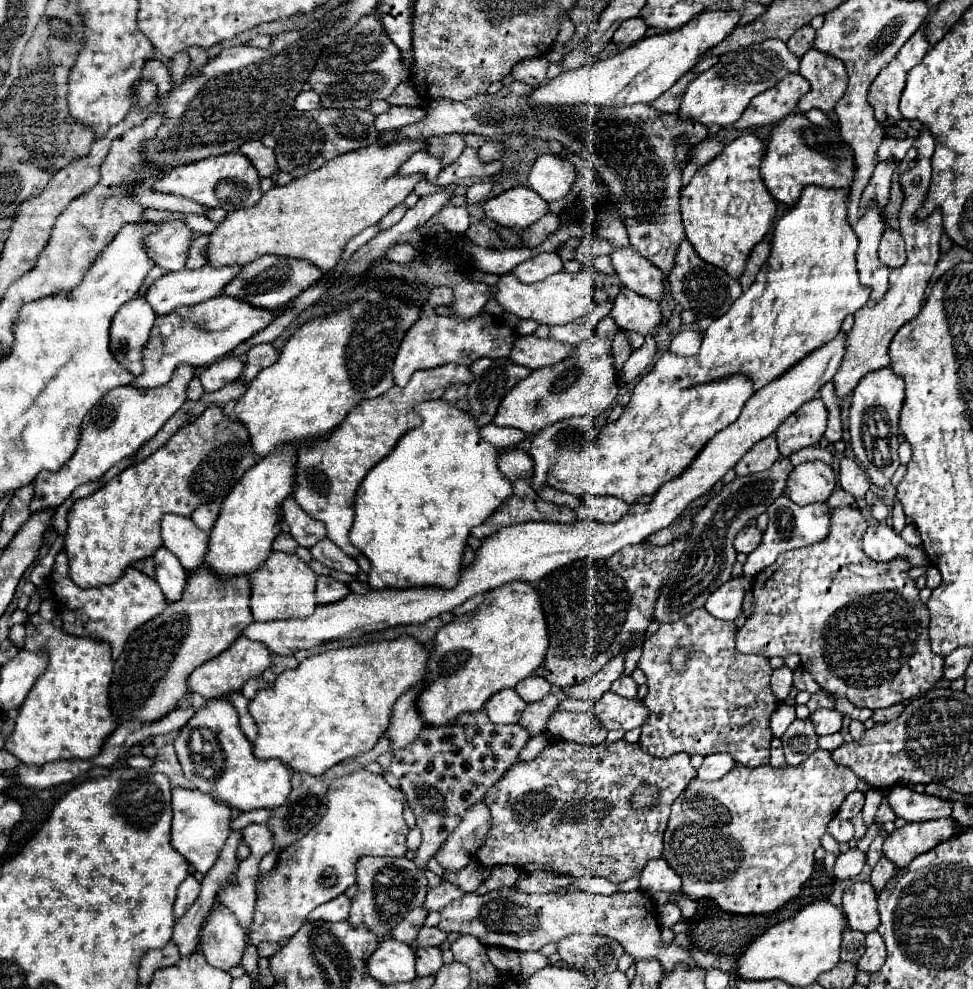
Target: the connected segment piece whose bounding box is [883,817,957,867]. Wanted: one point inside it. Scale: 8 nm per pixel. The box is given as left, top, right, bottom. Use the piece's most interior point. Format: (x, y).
(904, 844)

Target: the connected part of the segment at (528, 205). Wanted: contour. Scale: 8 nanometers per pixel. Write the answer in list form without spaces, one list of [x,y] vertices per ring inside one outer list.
[[[513,187],[493,199],[487,199],[483,203],[483,211],[501,227],[525,229],[539,221],[549,211],[549,207],[547,201],[543,201],[533,189]]]

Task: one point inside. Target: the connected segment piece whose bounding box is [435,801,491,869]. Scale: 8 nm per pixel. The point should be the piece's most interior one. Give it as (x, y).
(457, 851)

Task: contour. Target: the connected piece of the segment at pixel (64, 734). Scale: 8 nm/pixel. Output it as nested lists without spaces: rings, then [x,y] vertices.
[[[31,617],[25,621],[25,651],[45,653],[47,667],[35,679],[29,695],[19,707],[15,729],[5,741],[5,749],[21,763],[45,765],[57,759],[85,759],[97,755],[97,747],[117,727],[109,715],[109,679],[113,673],[111,647],[105,641],[79,639],[41,621],[39,643],[31,643]]]

